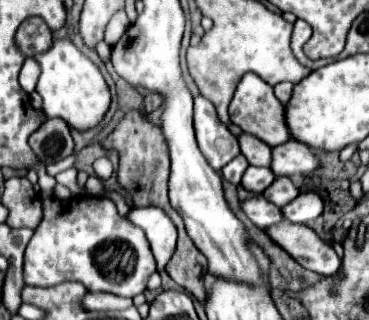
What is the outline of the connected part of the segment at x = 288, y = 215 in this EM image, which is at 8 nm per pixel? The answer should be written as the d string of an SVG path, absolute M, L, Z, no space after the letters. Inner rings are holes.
M304 192L282 208L286 220L296 224L308 224L322 214L322 198L316 192Z

